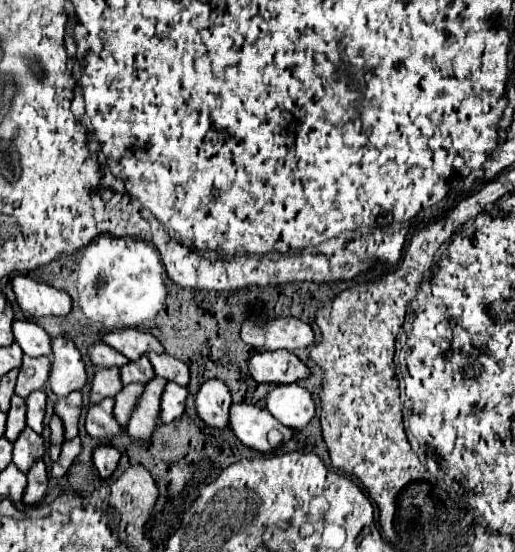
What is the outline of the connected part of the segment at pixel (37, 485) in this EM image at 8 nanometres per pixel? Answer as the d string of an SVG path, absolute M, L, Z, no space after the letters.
M37 460L29 470L27 470L27 488L23 494L23 504L31 506L37 504L47 492L47 472L43 460Z

